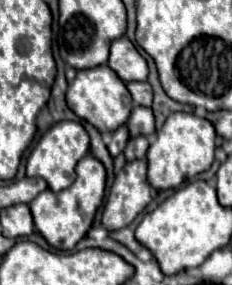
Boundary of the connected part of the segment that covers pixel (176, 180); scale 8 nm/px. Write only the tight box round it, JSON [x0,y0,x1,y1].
[148,112,216,190]

